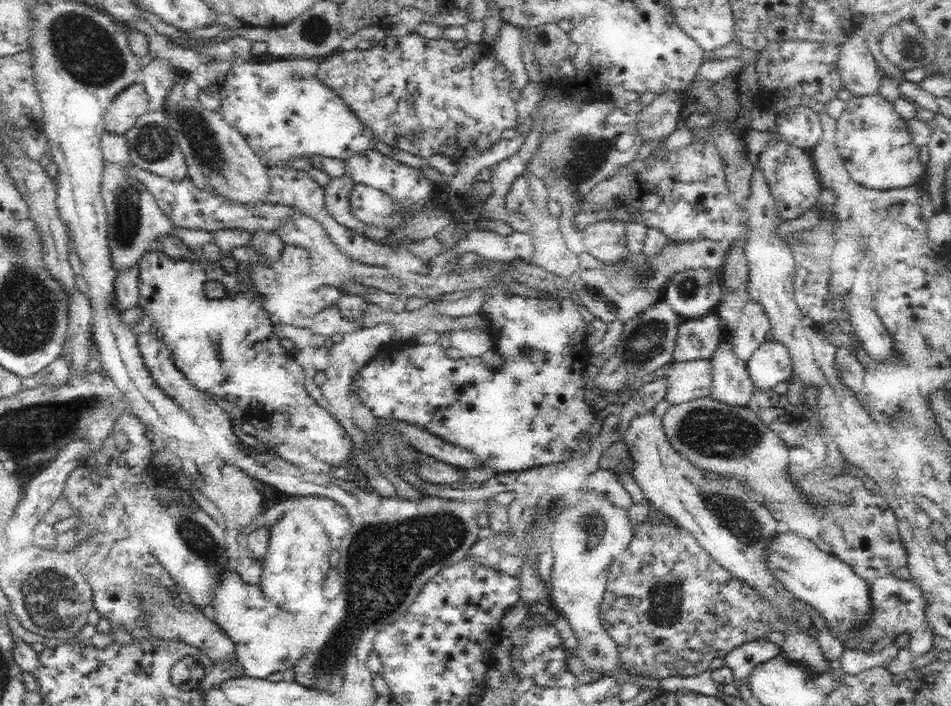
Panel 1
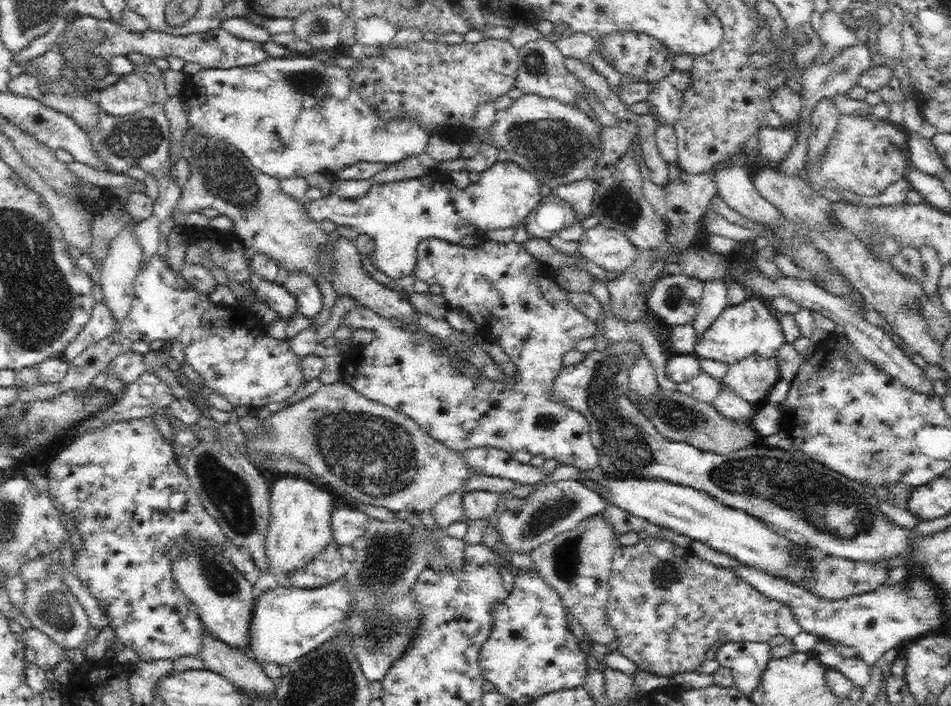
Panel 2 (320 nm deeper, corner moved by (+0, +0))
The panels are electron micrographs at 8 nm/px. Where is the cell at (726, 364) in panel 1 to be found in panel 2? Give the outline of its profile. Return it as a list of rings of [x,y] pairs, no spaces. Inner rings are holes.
[[[724,378],[718,379],[718,392],[716,392],[713,405],[730,418],[738,422],[751,422],[752,416],[757,411],[757,405],[742,398],[731,386],[726,384]]]

